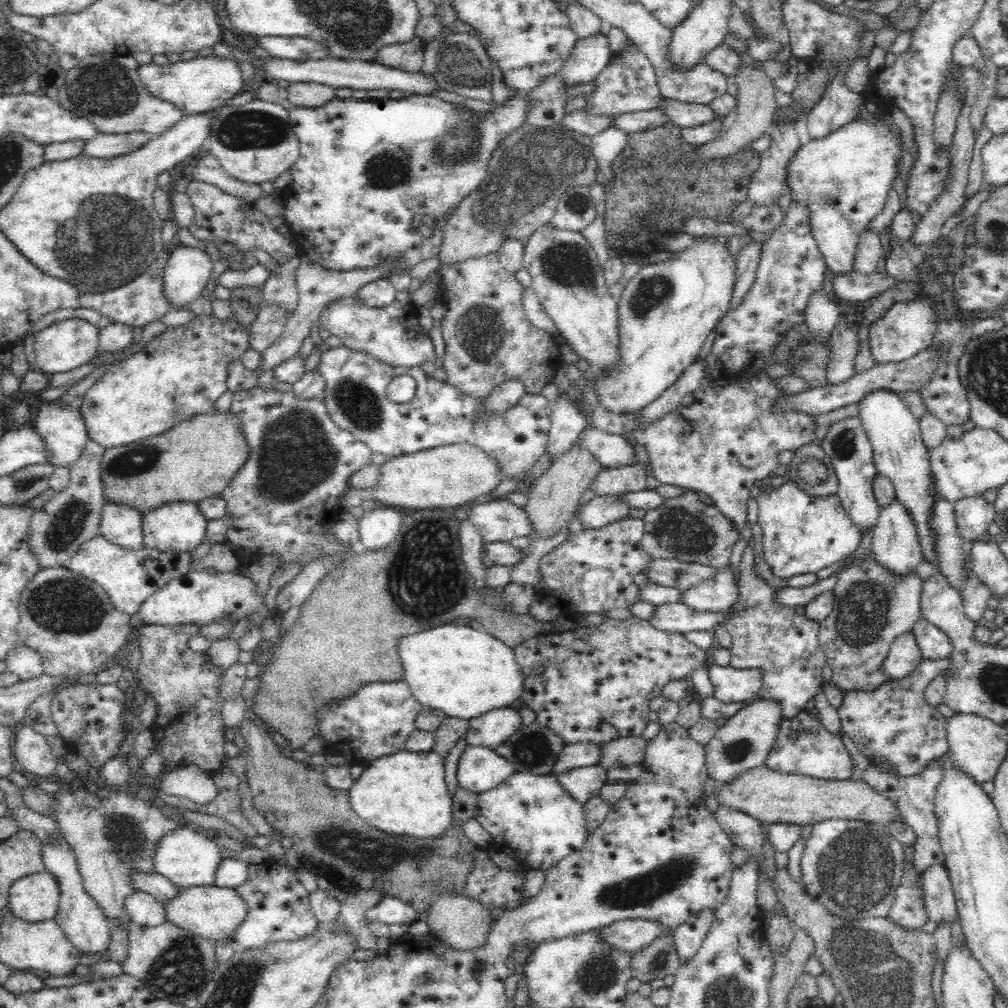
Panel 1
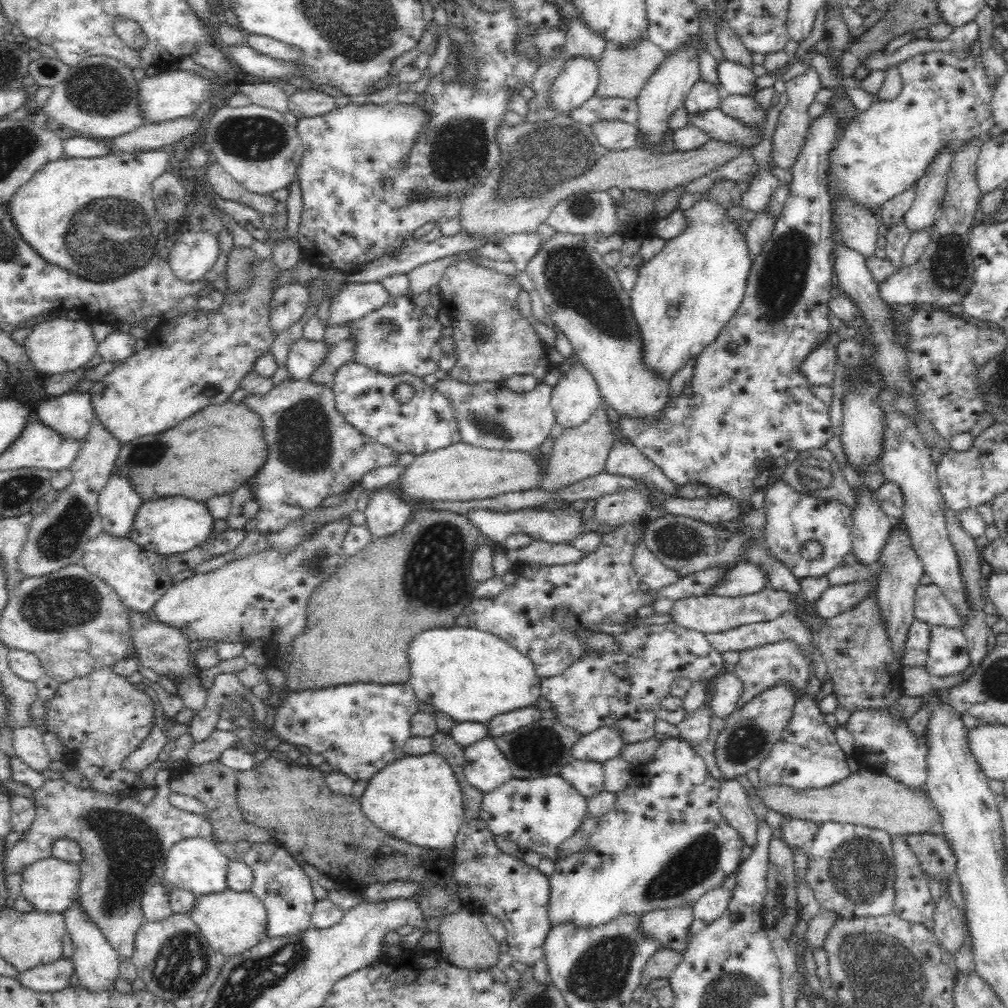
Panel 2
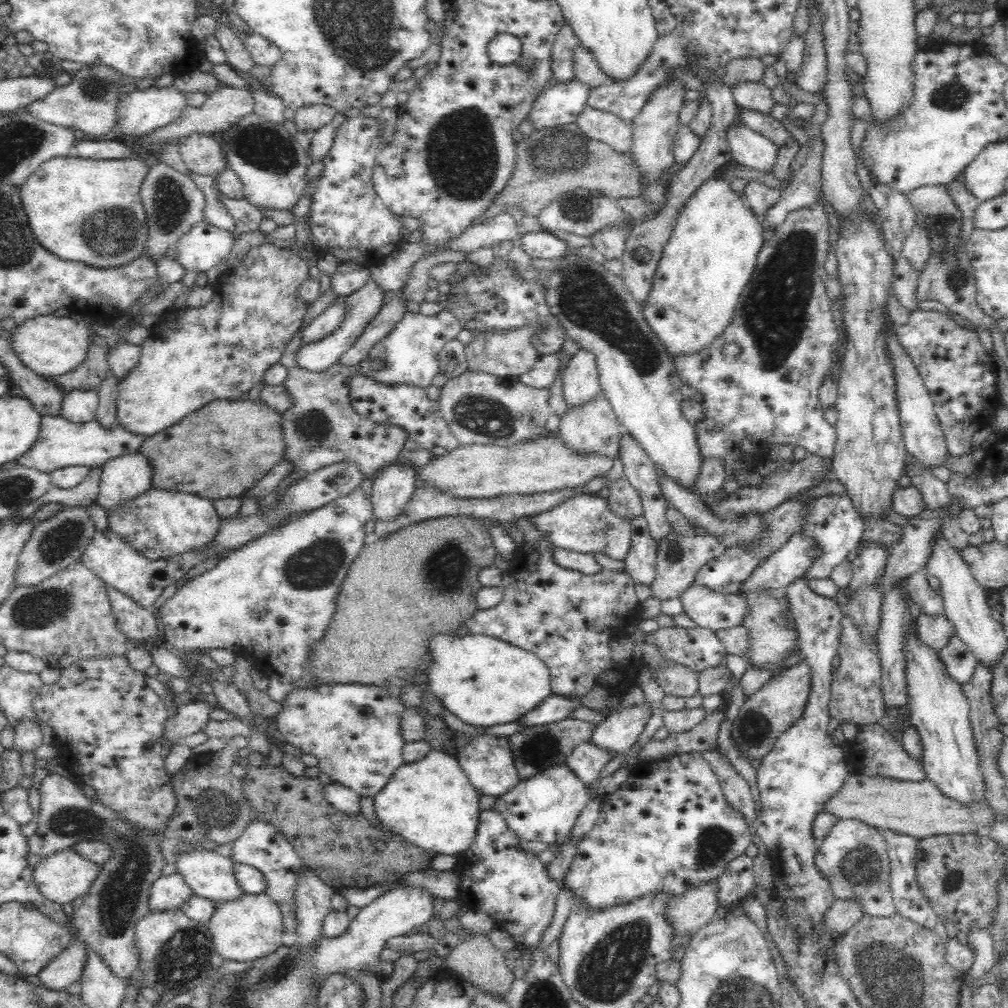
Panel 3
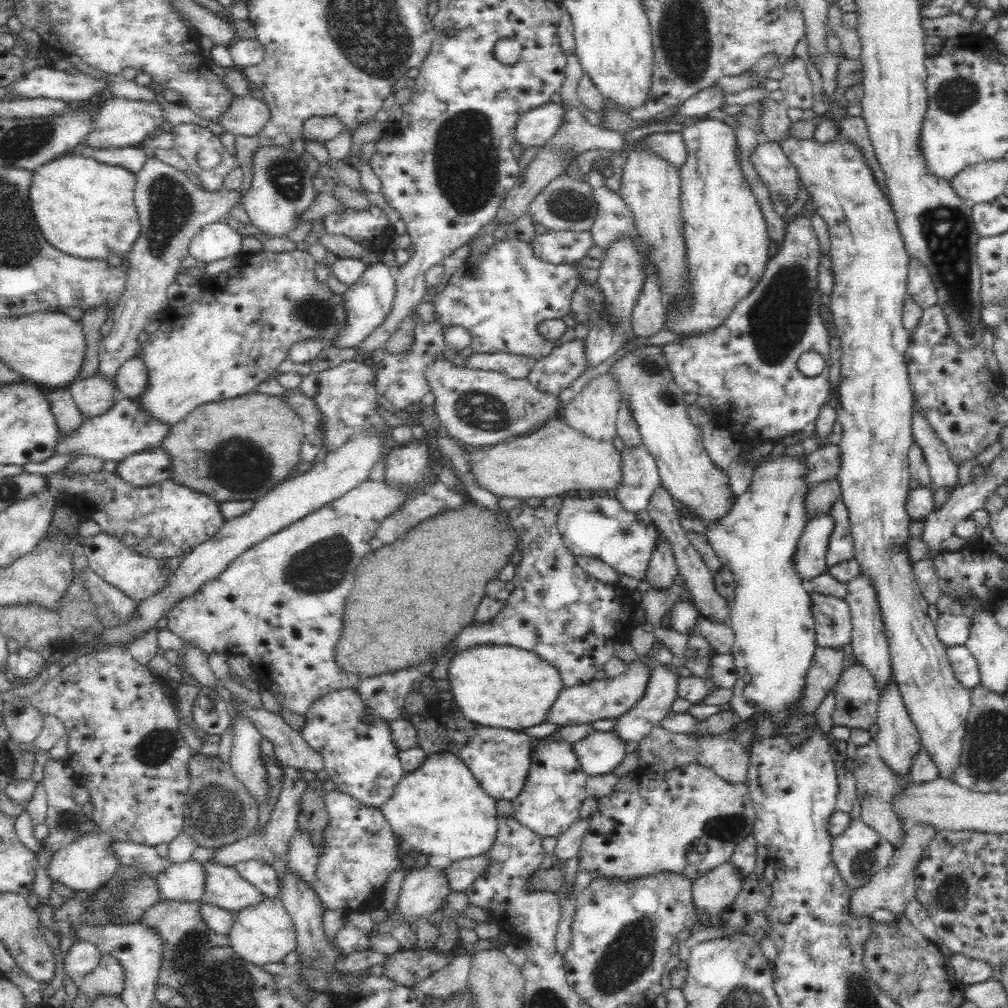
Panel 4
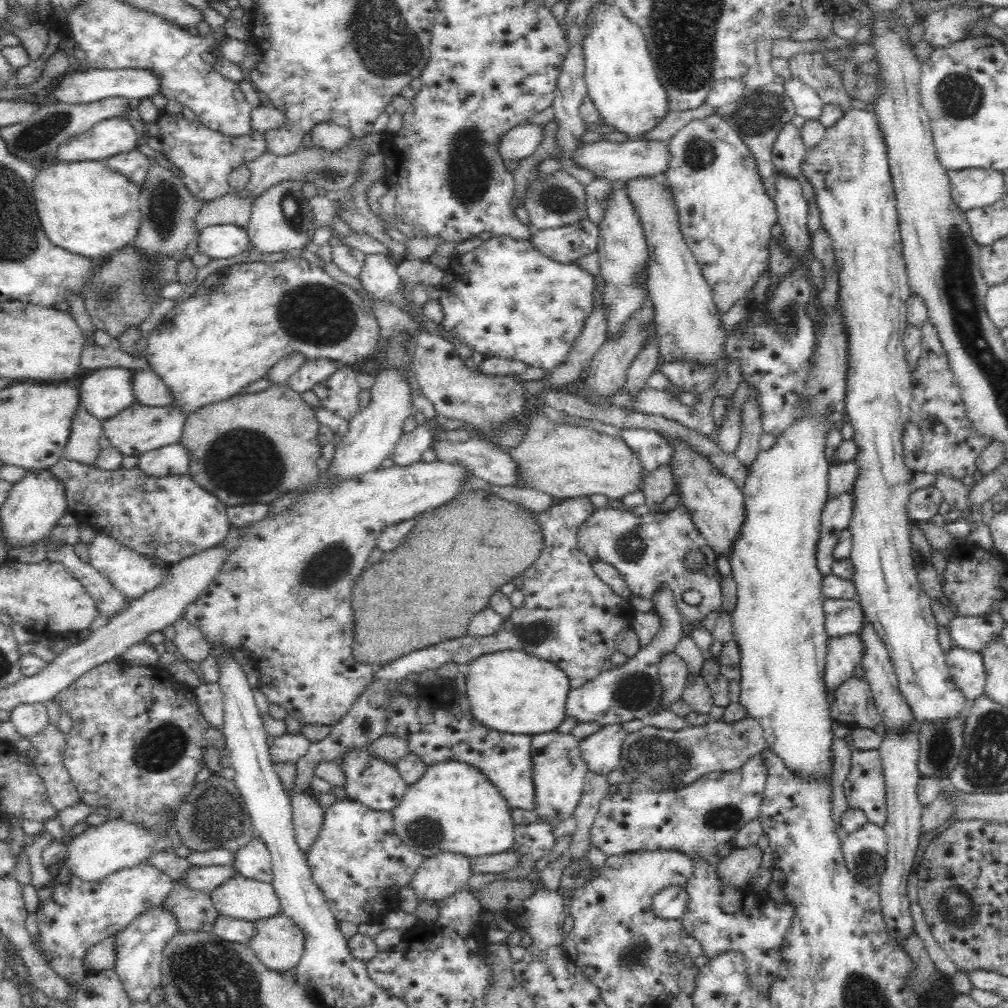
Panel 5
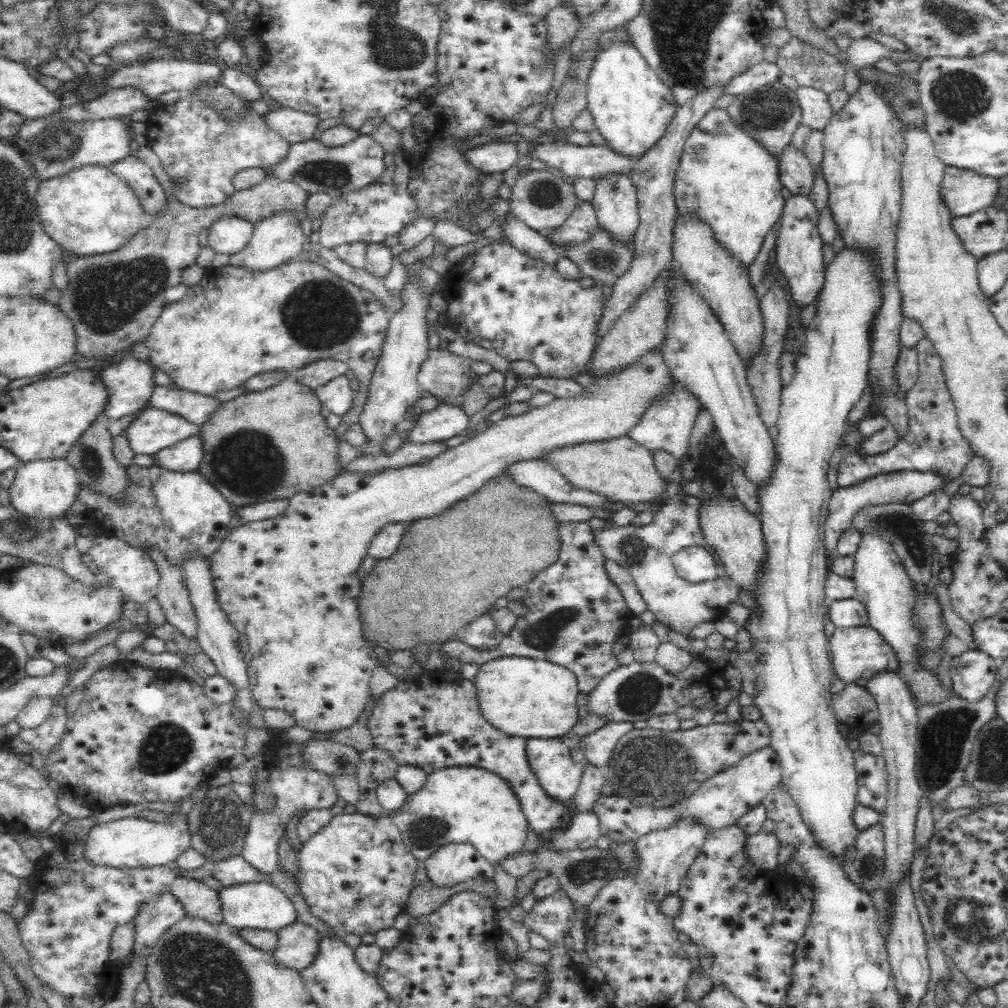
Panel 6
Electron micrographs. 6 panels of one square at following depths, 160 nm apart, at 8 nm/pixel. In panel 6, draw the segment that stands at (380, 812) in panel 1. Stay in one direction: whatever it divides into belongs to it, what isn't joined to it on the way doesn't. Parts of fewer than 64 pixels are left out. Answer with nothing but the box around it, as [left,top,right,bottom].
[388,767,529,909]

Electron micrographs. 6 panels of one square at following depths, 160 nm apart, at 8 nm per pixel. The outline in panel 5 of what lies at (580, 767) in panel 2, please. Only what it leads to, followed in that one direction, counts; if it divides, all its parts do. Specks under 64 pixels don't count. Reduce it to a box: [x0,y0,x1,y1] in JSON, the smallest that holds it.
[579,724,627,774]

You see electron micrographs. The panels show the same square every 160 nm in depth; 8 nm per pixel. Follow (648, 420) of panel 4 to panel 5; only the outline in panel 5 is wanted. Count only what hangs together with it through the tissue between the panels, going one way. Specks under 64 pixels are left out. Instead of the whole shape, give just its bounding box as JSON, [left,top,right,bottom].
[658,433,745,556]

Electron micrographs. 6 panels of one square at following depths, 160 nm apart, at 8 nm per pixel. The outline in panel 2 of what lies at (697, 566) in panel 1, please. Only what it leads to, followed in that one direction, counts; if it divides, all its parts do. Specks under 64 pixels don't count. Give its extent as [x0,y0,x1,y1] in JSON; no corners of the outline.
[631,538,684,591]

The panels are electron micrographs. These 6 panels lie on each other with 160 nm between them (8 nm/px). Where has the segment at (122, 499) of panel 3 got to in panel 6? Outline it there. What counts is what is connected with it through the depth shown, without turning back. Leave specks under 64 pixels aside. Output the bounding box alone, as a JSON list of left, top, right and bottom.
[152,435,202,472]

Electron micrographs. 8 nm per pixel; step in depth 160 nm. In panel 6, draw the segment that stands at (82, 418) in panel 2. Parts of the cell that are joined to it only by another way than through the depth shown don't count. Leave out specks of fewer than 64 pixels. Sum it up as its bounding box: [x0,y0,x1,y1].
[100,356,155,420]

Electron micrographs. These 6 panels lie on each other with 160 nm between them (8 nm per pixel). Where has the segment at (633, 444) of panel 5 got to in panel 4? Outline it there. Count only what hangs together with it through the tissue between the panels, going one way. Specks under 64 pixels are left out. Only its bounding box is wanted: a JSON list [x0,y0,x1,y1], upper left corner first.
[615,445,661,513]

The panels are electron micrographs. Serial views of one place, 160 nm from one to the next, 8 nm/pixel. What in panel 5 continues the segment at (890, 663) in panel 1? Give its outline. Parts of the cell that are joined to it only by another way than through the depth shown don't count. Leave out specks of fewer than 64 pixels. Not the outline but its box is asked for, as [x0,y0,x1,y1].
[948,611,1006,651]

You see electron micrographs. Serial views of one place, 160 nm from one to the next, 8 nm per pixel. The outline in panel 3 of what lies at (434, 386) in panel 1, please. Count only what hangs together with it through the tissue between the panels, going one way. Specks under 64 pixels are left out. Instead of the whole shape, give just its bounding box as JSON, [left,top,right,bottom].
[347,373,459,456]

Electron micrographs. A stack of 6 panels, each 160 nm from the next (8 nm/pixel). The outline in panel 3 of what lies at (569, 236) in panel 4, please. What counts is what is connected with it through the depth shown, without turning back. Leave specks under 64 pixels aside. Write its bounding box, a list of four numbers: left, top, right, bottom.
[520,231,567,259]

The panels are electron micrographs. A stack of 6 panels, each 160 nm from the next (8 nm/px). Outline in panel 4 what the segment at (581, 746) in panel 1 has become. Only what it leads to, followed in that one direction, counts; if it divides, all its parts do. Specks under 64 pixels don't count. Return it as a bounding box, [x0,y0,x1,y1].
[610,663,676,744]

